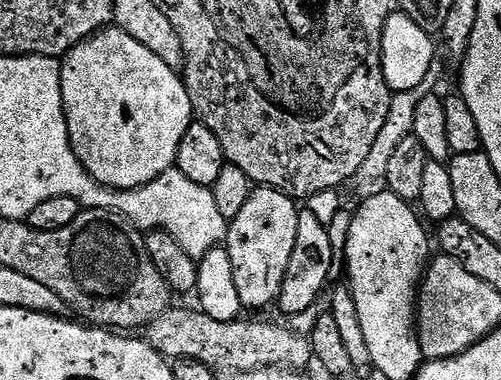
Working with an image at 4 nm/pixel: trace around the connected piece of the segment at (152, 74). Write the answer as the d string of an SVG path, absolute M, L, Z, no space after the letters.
M102 28L66 52L61 60L61 93L71 146L90 176L108 188L138 188L159 178L177 163L179 142L195 117L185 81L162 58L135 42L122 28Z

